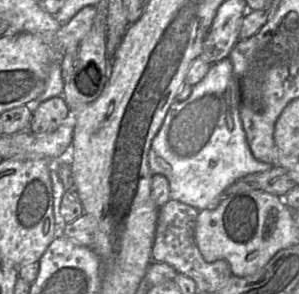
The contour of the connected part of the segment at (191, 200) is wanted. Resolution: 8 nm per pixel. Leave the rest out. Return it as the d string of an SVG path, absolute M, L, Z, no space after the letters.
M228 57L211 64L205 77L192 87L188 98L172 103L152 140L148 163L152 174L161 174L168 179L170 199L190 205L199 211L216 207L221 194L237 179L248 174L268 171L273 167L257 160L249 148L239 113L238 86Z

